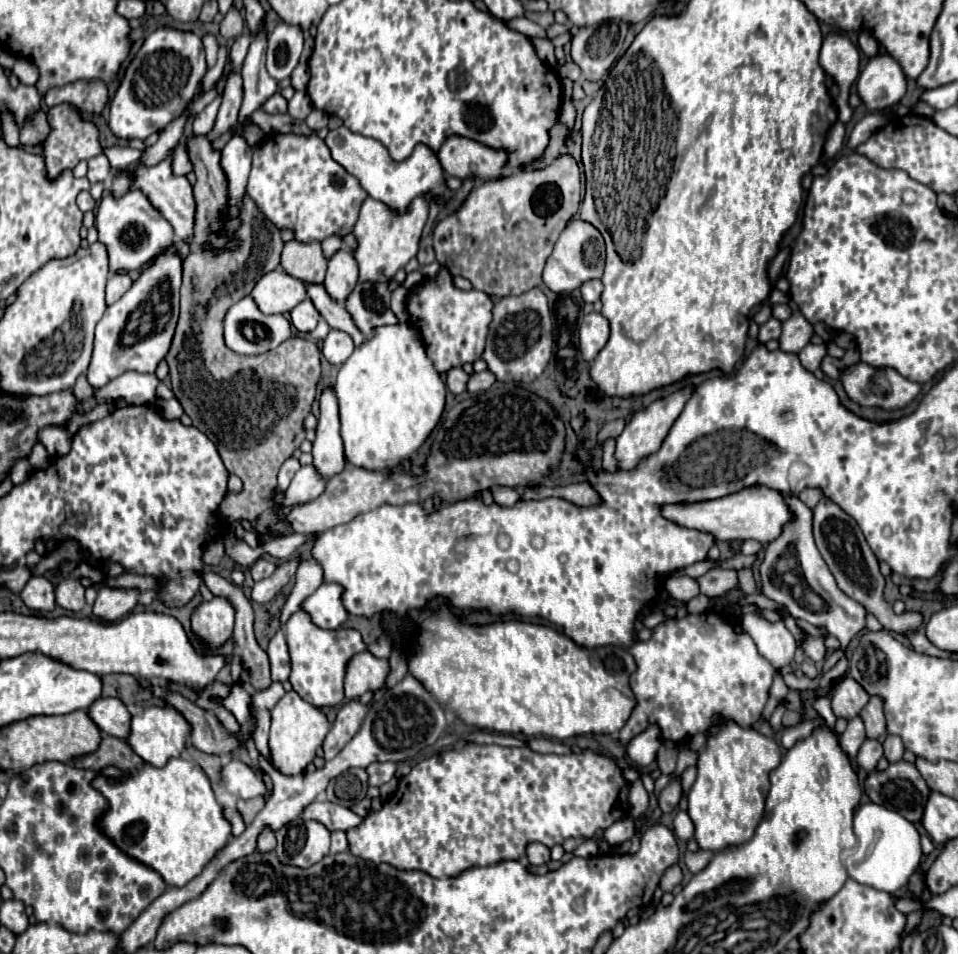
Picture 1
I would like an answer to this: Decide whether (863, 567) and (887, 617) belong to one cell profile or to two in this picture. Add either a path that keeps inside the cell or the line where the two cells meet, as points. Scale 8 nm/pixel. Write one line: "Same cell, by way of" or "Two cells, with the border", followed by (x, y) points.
Same cell, by way of (872, 592)

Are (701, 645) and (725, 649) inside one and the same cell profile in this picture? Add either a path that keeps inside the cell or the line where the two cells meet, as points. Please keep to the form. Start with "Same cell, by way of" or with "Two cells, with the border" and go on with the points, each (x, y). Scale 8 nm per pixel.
Same cell, by way of (720, 656)

